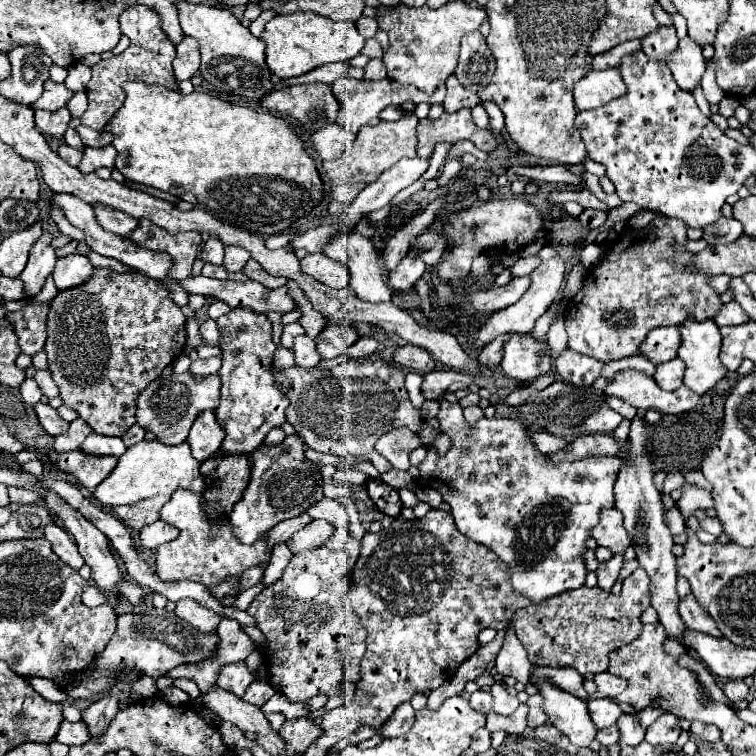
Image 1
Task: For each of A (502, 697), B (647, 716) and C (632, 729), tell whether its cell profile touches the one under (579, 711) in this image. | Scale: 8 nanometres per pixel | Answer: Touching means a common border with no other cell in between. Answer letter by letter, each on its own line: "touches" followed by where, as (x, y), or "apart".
A: apart
B: apart
C: apart

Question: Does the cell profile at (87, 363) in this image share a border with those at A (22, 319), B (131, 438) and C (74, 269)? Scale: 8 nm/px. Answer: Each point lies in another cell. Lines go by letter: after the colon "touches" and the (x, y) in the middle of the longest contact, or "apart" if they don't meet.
A: touches (46, 326)
B: touches (127, 430)
C: touches (81, 284)

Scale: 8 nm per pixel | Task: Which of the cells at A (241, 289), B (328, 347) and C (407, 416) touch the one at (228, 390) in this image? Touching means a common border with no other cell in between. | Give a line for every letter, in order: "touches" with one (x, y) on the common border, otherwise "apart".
A: touches (249, 310)
B: apart
C: touches (280, 390)

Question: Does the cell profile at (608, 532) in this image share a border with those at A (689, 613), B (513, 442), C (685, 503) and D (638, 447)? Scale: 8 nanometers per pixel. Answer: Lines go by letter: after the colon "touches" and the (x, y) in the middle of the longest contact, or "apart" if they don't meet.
A: apart
B: touches (598, 519)
C: apart
D: touches (623, 524)

